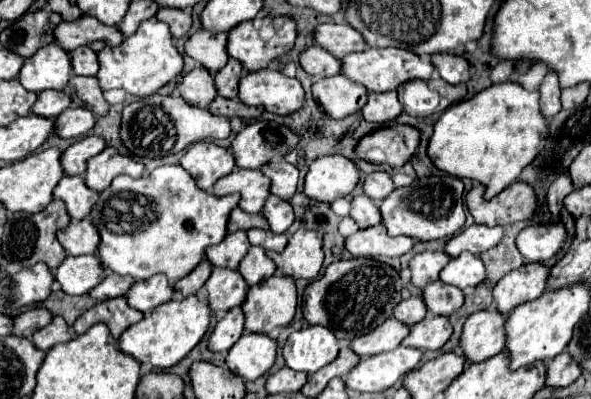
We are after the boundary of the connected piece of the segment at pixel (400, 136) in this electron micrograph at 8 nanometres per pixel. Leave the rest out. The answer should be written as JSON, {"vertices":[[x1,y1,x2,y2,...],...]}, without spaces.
{"vertices":[[392,125,364,135,356,143,354,151,358,159,368,163,402,167,414,155,418,141,420,141,418,129,410,125]]}

